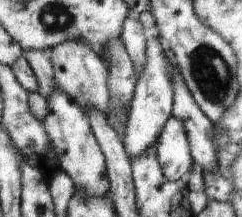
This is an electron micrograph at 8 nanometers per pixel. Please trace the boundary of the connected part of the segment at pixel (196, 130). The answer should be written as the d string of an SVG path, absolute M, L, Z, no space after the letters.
M178 71L172 75L172 90L172 115L183 122L194 163L202 171L215 172L217 147L212 121L199 109Z

